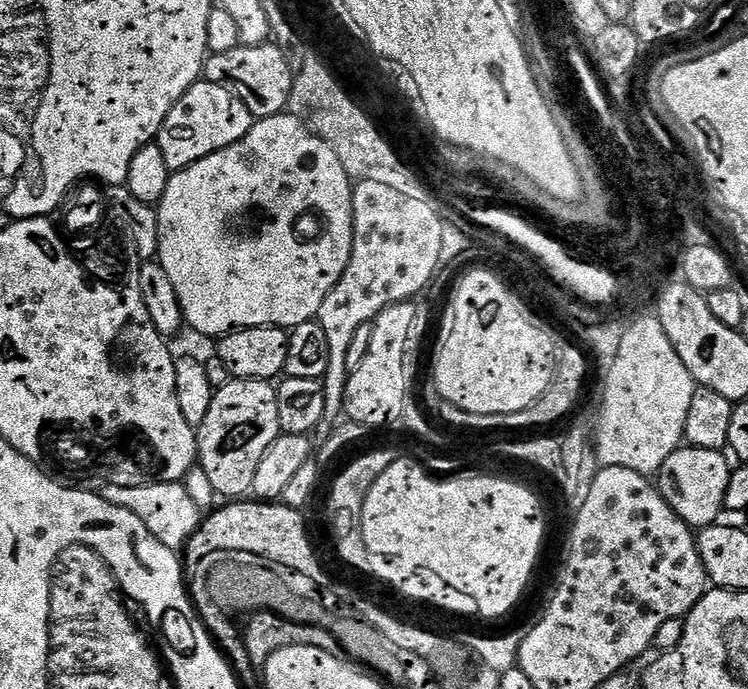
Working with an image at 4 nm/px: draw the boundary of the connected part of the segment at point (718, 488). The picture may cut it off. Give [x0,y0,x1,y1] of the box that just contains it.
[659,446,732,528]

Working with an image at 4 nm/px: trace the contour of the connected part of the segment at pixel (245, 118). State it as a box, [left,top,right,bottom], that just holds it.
[158,78,253,173]

